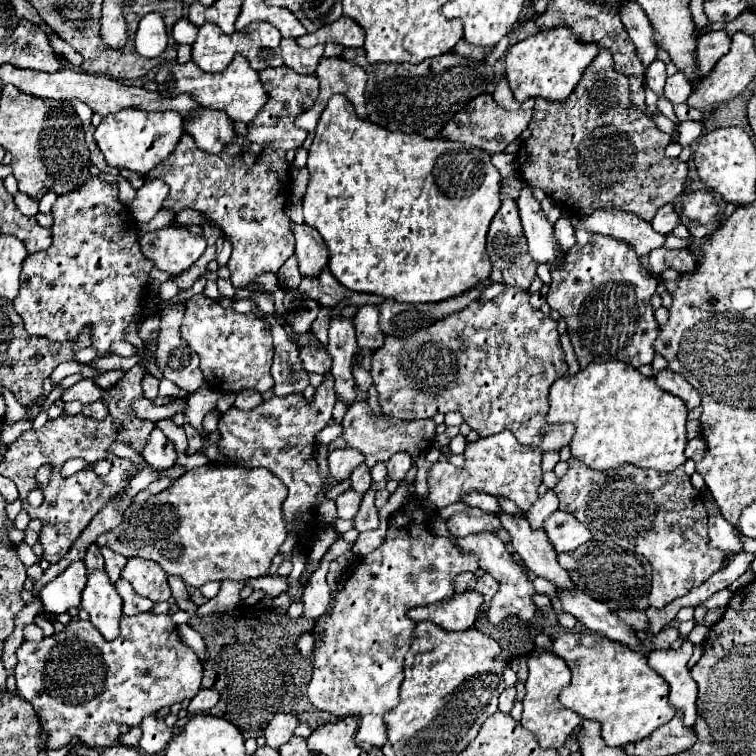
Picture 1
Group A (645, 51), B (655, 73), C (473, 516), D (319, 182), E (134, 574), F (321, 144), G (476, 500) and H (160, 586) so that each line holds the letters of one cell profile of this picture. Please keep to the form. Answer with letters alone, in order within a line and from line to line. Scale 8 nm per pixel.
A
B
C
D F
E H
G

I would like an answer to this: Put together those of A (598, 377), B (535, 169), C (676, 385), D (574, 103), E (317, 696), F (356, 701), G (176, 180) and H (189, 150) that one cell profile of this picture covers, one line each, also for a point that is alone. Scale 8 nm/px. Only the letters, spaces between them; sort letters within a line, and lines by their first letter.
A
B D
C
E F
G H

